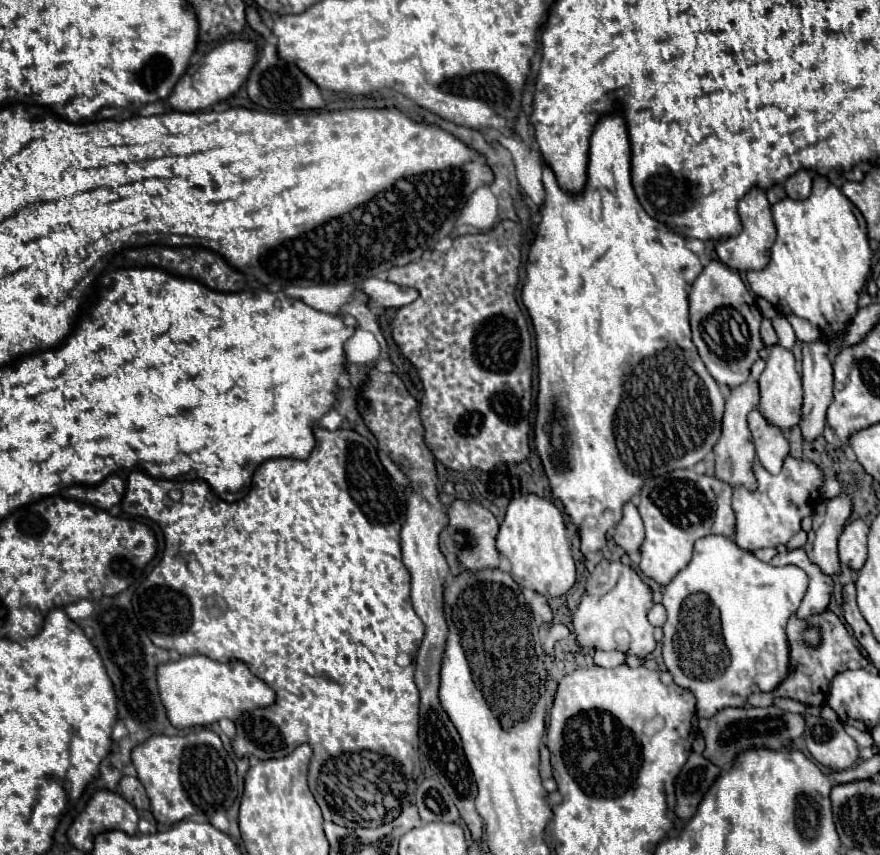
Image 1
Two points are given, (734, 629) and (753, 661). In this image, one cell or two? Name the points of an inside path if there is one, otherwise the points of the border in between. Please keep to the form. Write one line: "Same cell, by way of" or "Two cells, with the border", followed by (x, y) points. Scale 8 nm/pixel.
Same cell, by way of (749, 661)

